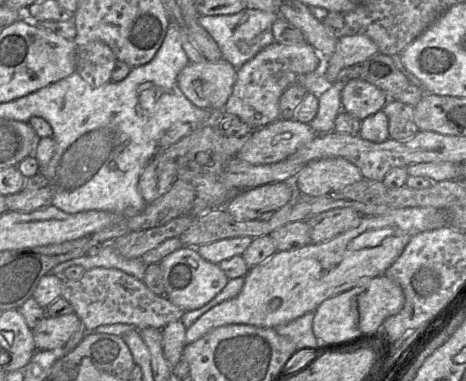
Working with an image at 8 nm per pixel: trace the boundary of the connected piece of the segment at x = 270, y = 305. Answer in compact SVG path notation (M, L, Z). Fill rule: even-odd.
M410 207L392 210L380 216L364 216L360 225L336 237L322 242L310 243L295 250L279 251L249 269L240 293L214 306L186 331L186 345L214 328L229 324L247 324L256 327L275 328L315 311L326 299L350 290L359 283L384 274L400 256L409 240L418 233L448 226L446 213L433 207Z

